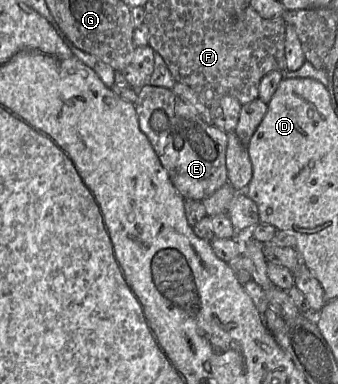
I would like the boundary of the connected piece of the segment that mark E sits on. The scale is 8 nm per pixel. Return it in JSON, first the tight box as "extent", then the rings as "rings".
{"extent":[134,84,228,201],"rings":[[[144,84],[134,103],[139,128],[146,135],[170,180],[183,199],[202,201],[228,183],[227,132],[207,124],[171,89]]]}

